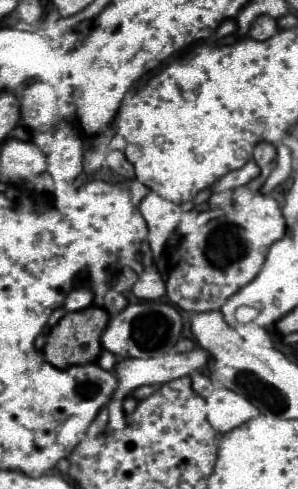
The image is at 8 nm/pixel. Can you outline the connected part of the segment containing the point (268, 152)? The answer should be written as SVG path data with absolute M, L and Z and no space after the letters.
M259 142L253 150L253 158L259 166L265 166L265 164L271 164L275 160L275 146L269 144L269 142Z

